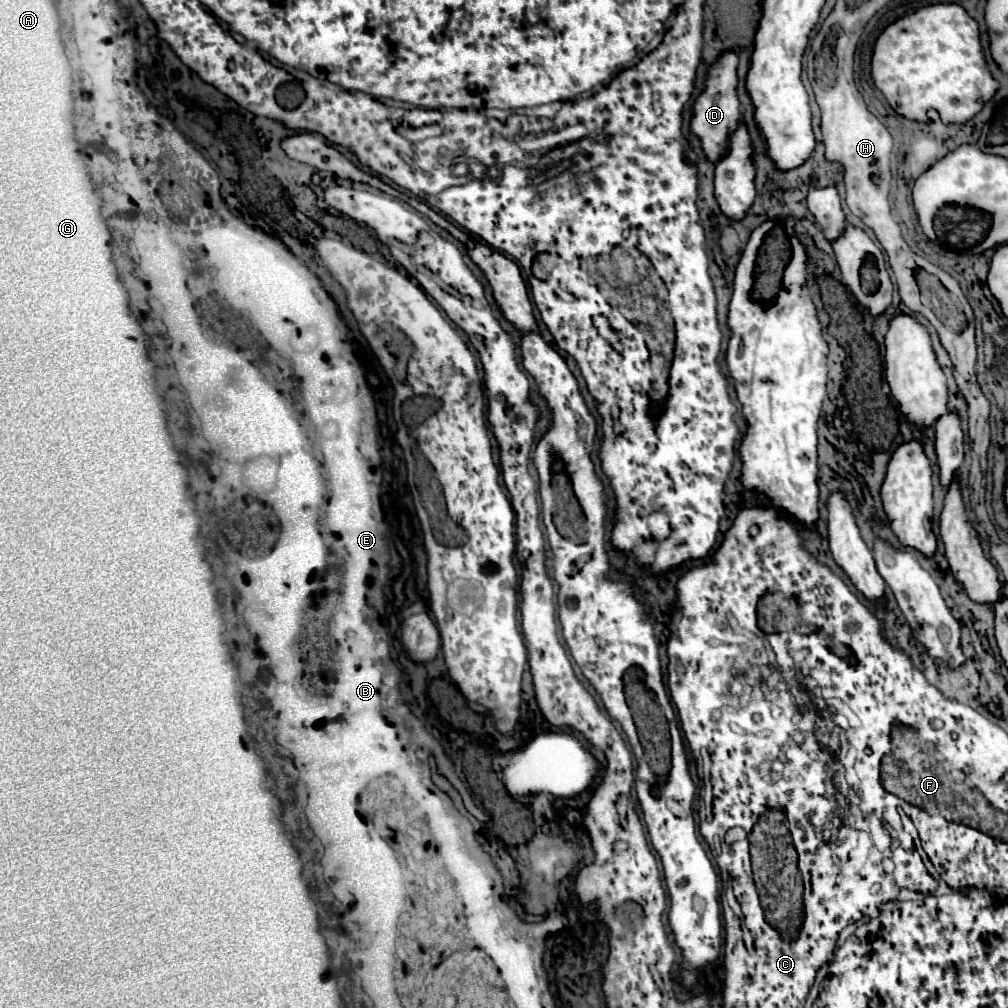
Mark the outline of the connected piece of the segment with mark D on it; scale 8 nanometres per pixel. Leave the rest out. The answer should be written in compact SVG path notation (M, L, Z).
M726 51L726 55L718 55L718 59L708 65L708 73L704 79L704 91L696 97L692 105L692 117L690 117L690 133L696 135L702 143L702 151L710 163L718 163L718 155L722 155L722 147L726 147L726 135L738 127L740 119L740 103L736 97L736 65L738 55L734 51Z

